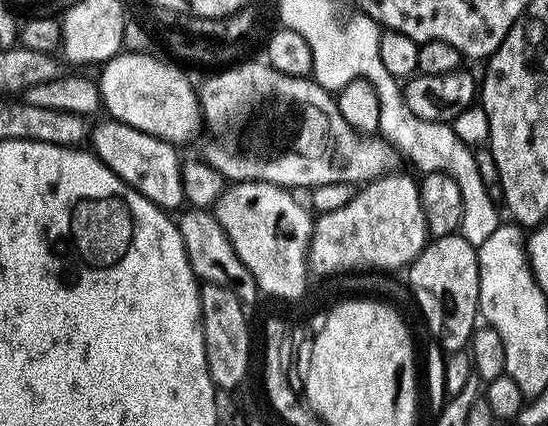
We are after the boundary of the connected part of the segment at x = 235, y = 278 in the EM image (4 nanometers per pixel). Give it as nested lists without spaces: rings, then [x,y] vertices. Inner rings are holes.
[[[187,207],[178,214],[177,224],[181,239],[185,243],[187,258],[200,282],[225,287],[244,303],[250,303],[257,297],[255,280],[249,267],[245,267],[237,251],[233,251],[233,243],[229,243],[229,235],[225,235],[221,223],[217,223],[214,212]]]

